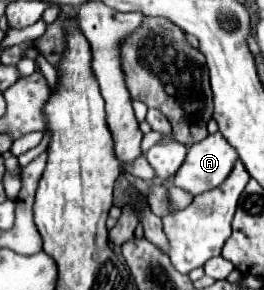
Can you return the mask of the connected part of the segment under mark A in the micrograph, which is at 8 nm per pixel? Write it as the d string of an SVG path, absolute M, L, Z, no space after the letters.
M221 132L209 134L205 140L189 148L183 168L179 168L173 178L173 186L189 192L191 196L209 192L227 180L237 160L239 154L231 144L227 144Z

